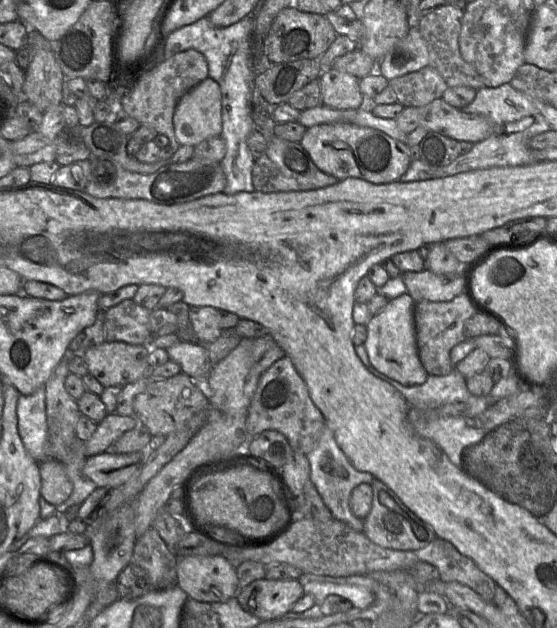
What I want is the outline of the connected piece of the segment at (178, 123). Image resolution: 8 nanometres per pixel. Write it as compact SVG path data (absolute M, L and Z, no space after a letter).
M208 77L188 91L176 105L173 125L176 139L181 145L195 147L205 139L220 136L222 133L222 95L219 84Z

